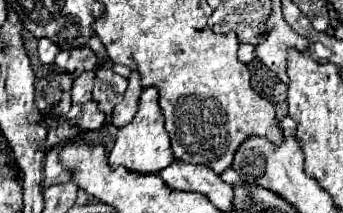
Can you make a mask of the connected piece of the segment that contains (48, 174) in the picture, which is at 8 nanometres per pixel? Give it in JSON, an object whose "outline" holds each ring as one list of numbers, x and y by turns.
{"outline":[[52,147,46,153,46,163,44,163,44,181,42,181,42,191,56,185,56,183,66,183,70,181,70,175,62,169,62,165,58,163,58,149]]}

